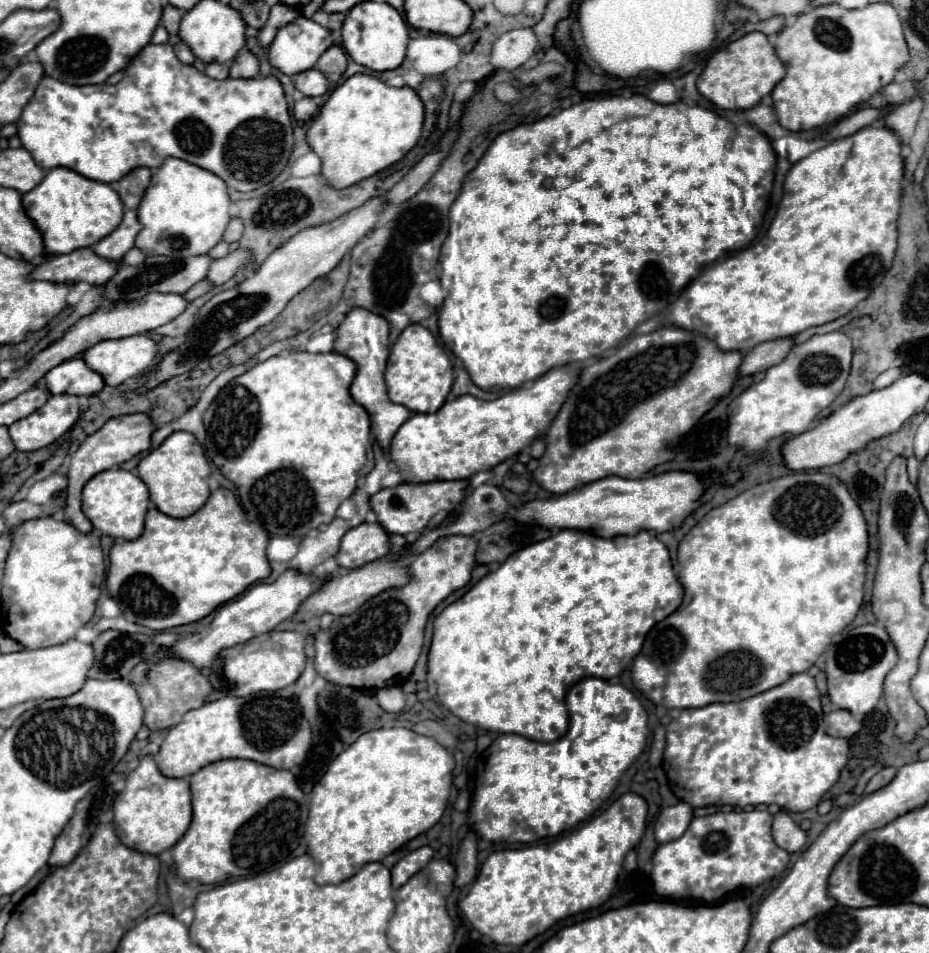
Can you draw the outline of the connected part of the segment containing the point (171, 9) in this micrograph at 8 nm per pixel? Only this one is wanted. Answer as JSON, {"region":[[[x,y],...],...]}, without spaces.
{"region":[[[165,6],[163,8],[163,16],[161,16],[161,24],[165,26],[165,30],[175,36],[179,30],[179,22],[181,22],[181,10],[177,10],[175,6]]]}

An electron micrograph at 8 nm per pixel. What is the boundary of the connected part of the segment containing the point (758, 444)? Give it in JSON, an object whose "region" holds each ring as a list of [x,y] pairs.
{"region":[[[843,332],[815,334],[807,342],[795,346],[781,364],[767,370],[761,382],[747,388],[729,404],[729,444],[759,452],[775,436],[809,430],[815,416],[831,406],[843,390],[851,370],[851,356],[851,340]]]}

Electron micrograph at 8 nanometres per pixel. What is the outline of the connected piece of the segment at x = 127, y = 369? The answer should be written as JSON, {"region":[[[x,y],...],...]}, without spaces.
{"region":[[[137,334],[119,340],[103,340],[87,348],[87,352],[83,352],[83,360],[103,376],[105,384],[119,386],[139,370],[153,366],[155,354],[157,344],[149,336]]]}

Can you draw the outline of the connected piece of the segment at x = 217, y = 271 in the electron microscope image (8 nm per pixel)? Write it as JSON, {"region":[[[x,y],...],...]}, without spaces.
{"region":[[[235,250],[235,252],[229,252],[225,258],[211,262],[209,272],[207,272],[207,280],[213,282],[215,286],[225,284],[229,278],[235,276],[237,268],[247,260],[247,256],[249,256],[249,252],[245,252],[245,250]]]}

